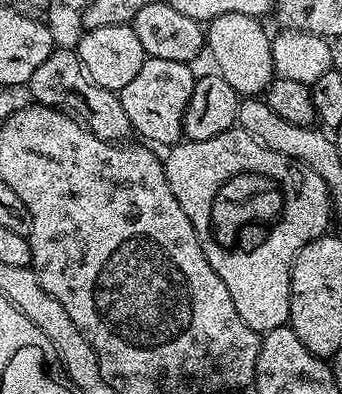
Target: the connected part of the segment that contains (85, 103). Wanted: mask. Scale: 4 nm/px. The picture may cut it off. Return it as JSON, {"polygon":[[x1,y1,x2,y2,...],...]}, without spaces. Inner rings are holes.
{"polygon":[[56,48,49,59,33,71,27,84,27,91,36,104,53,106,70,114,80,124,86,126,98,138,116,143,128,140,133,130,118,94,100,87,89,79,76,50]]}

